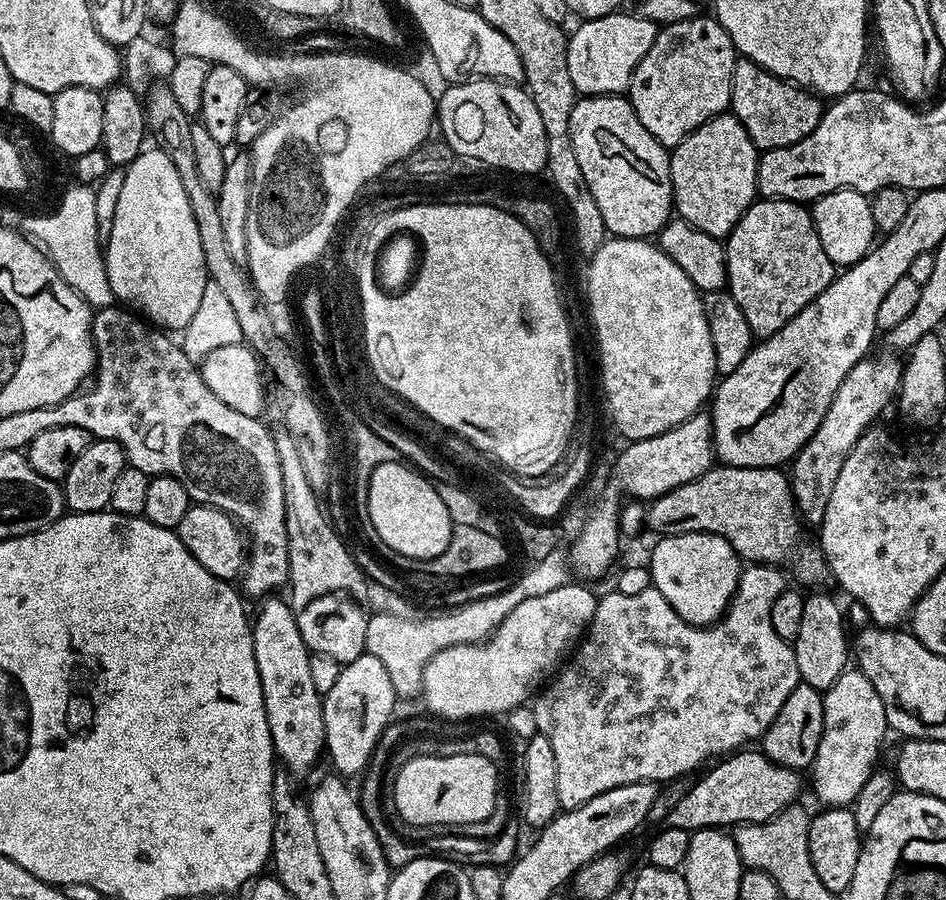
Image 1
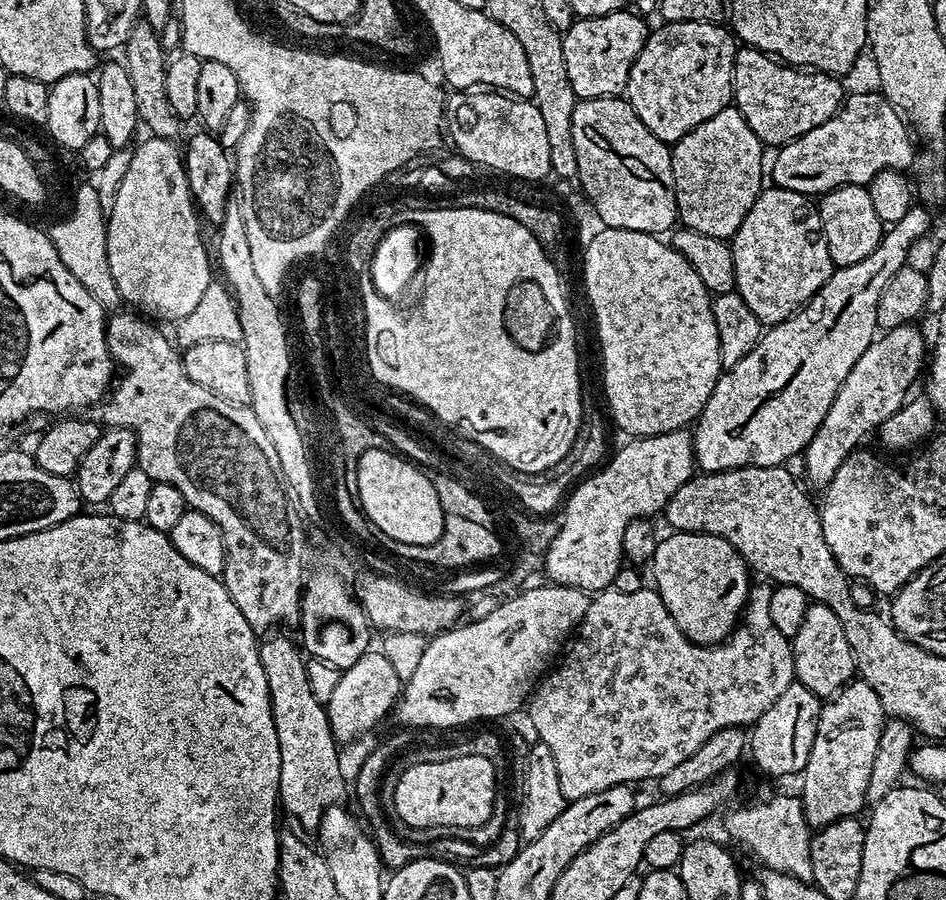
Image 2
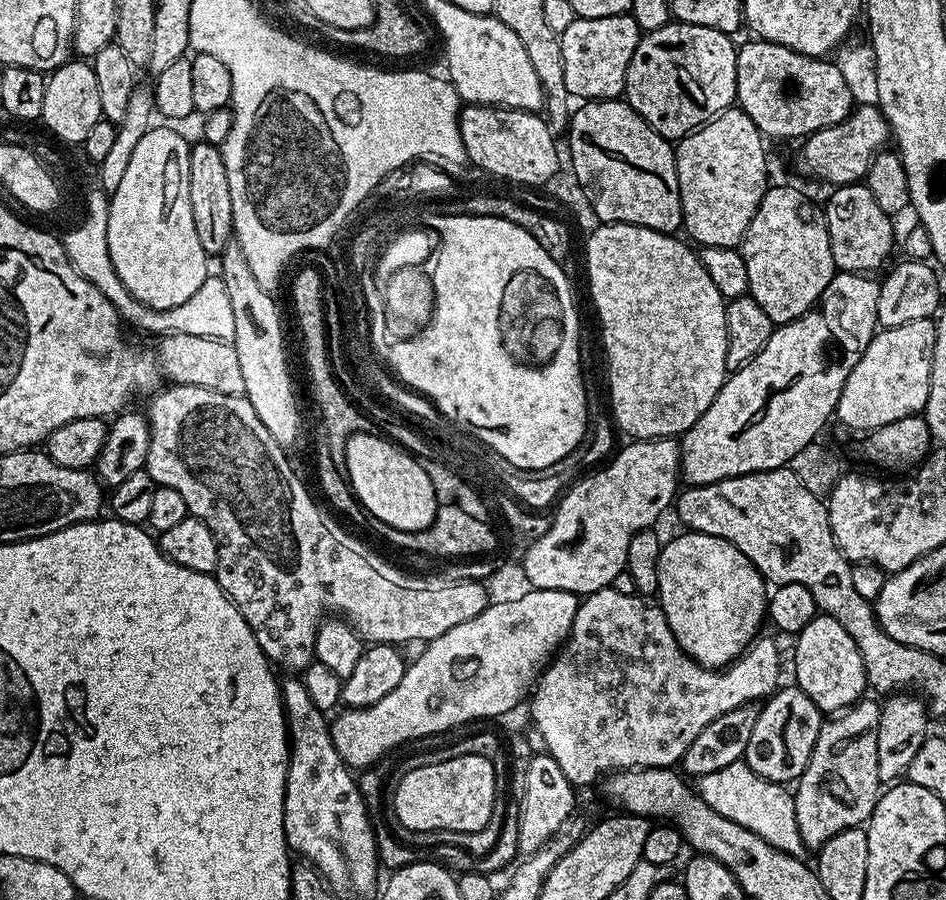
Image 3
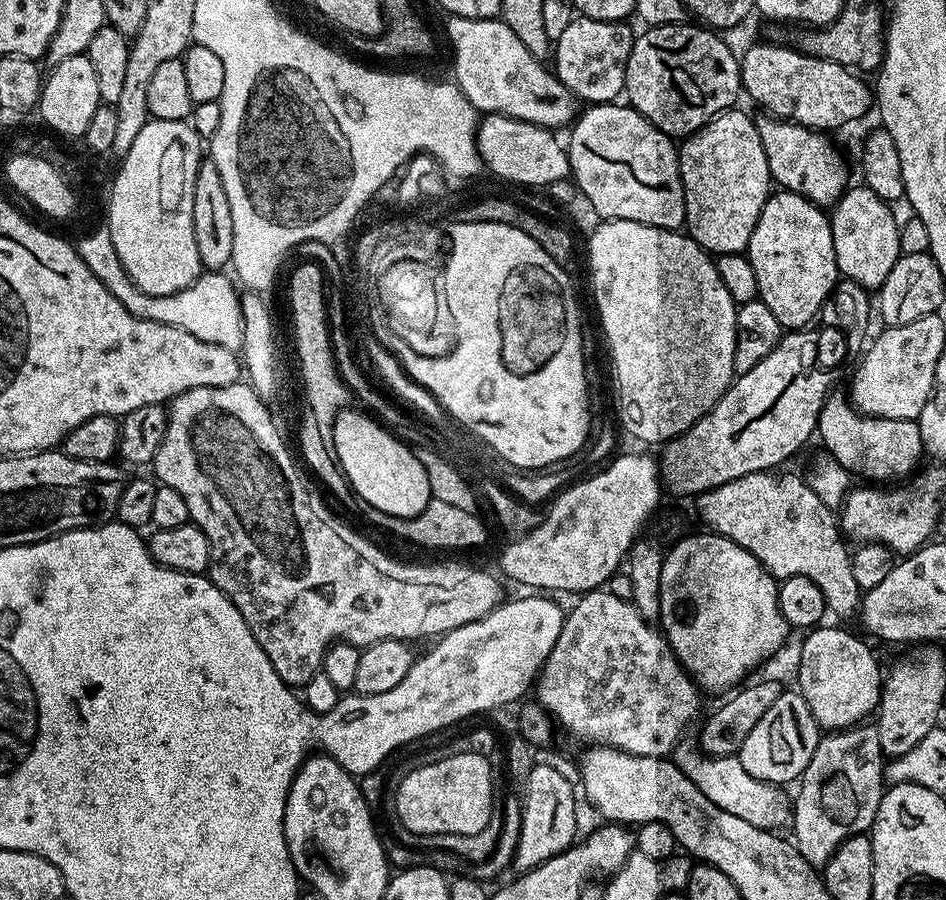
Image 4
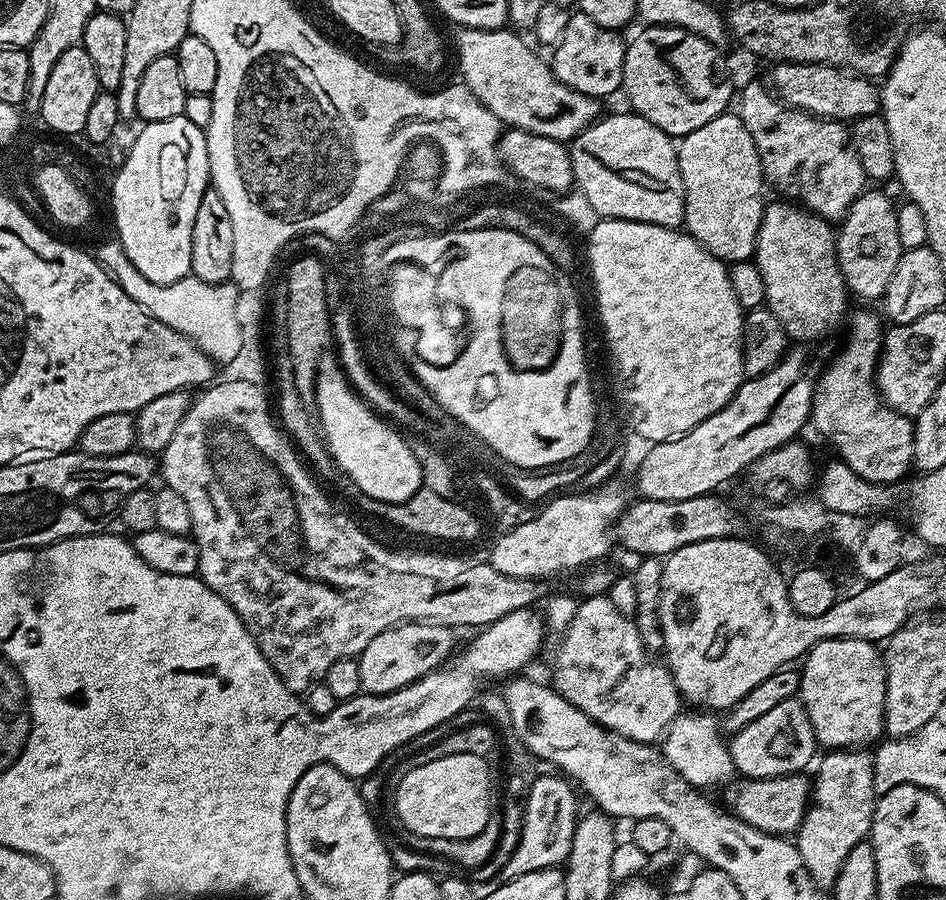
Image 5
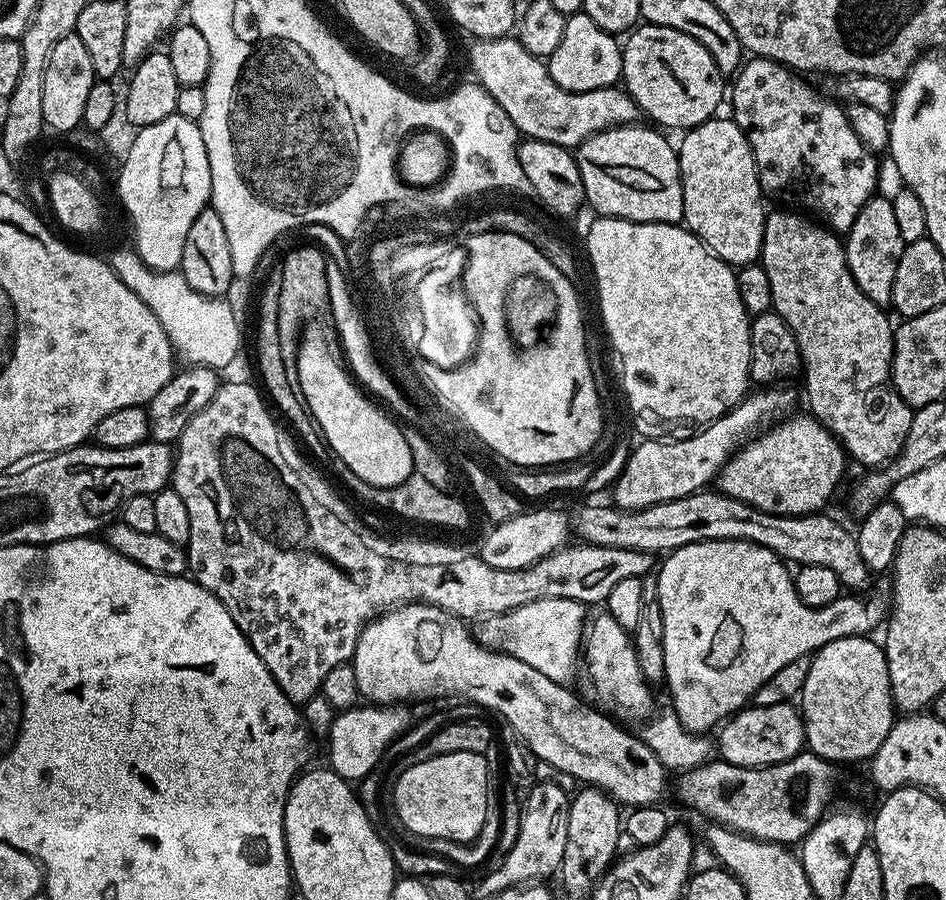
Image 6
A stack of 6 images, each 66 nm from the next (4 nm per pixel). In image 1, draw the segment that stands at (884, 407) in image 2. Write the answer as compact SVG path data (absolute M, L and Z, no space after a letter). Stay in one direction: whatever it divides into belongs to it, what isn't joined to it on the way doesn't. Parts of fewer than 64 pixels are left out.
M884 354L881 360L865 358L859 360L846 374L842 386L838 386L838 394L830 402L830 410L822 418L818 430L802 446L802 450L791 461L790 483L792 496L796 500L796 511L808 526L818 526L826 514L826 502L830 502L830 494L834 491L834 481L838 478L838 470L842 470L842 462L850 454L854 442L862 433L881 419L884 407L897 399L902 383L902 367L895 355Z

